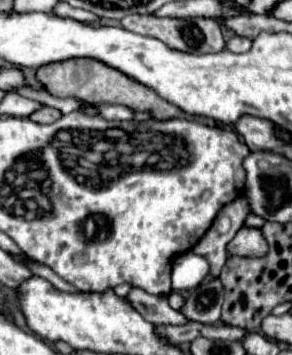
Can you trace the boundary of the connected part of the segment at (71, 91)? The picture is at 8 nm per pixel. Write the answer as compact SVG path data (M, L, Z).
M71 58L65 62L45 64L37 70L37 78L49 94L59 96L59 98L79 98L79 100L93 102L93 104L125 104L137 112L151 112L153 118L157 120L187 118L187 114L181 108L163 100L159 94L153 94L153 90L149 90L147 86L141 86L141 82L93 58Z

